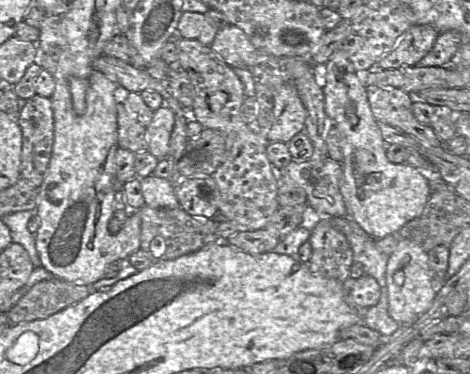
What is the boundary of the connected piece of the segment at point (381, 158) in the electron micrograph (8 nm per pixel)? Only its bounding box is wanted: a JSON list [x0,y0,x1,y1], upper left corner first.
[323,48,432,239]

